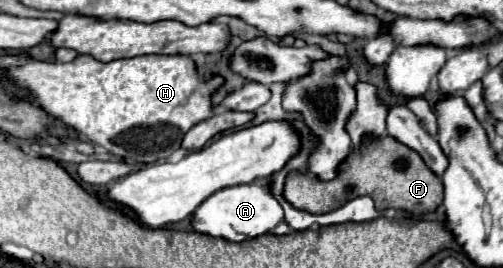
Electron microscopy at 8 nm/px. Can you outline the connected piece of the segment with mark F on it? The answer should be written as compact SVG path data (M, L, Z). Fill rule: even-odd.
M385 137L381 141L373 141L361 151L353 151L347 163L343 163L337 179L323 183L311 173L289 173L285 183L285 199L297 209L309 213L329 213L343 207L349 199L359 195L371 195L377 207L381 209L401 209L411 213L433 213L443 201L443 183L441 177L435 175L417 151L399 143L393 137Z

